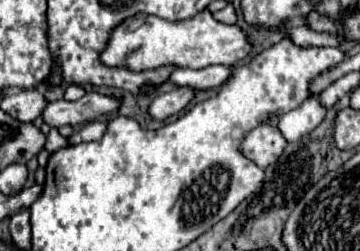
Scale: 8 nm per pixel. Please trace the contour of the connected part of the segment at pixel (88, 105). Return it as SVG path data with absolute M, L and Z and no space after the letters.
M87 93L83 99L79 101L53 101L47 103L47 107L43 109L43 121L49 127L63 127L63 125L83 125L89 121L95 121L97 117L111 113L119 107L119 101L113 97L105 97L99 93Z

